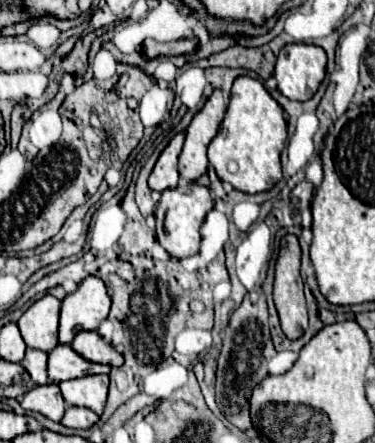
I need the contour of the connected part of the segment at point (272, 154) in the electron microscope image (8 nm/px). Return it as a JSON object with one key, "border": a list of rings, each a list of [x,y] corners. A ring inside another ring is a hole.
{"border":[[[239,76],[231,88],[225,120],[209,144],[209,164],[215,168],[217,176],[245,194],[267,192],[281,180],[281,152],[285,142],[287,122],[281,106],[269,96],[259,80]]]}

